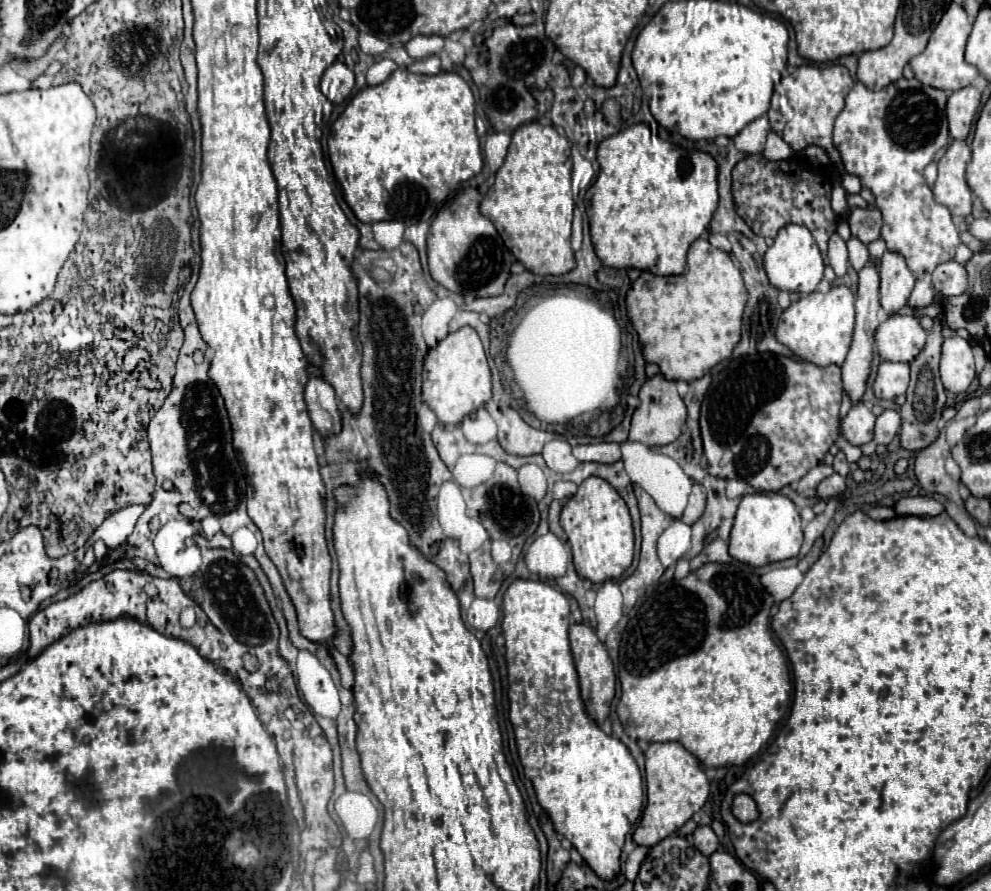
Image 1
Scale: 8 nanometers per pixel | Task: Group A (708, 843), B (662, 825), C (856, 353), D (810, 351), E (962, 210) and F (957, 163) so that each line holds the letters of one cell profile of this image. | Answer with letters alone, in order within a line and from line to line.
A
B
C
D
E F

